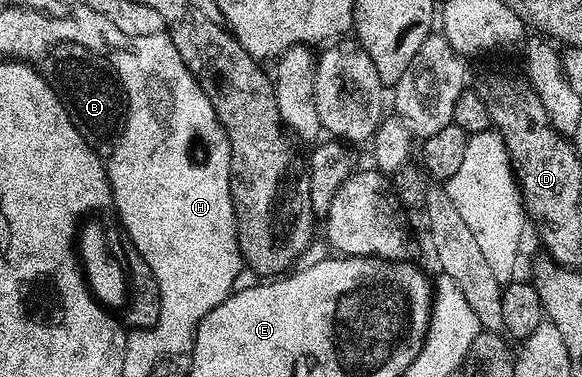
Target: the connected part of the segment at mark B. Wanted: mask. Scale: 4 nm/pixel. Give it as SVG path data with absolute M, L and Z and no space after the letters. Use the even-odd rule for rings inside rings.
M63 41L44 54L42 72L62 107L66 107L70 123L78 127L78 135L82 135L96 153L111 154L122 135L126 102L116 70L94 51L78 43Z

